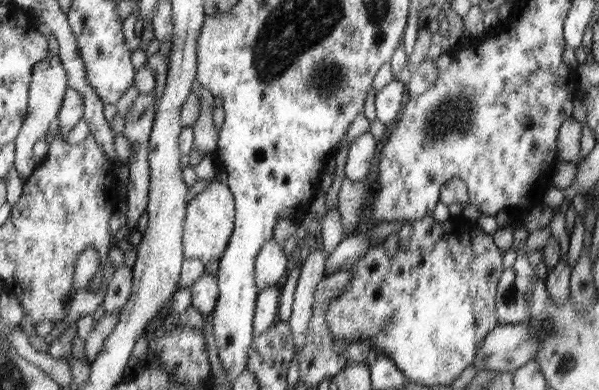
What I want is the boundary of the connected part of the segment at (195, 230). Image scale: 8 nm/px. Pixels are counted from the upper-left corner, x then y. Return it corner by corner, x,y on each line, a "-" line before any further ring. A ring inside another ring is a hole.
214,178
203,190
196,191
196,196
188,200
186,207
182,239
184,258
197,258
203,260
203,264
211,259
220,259
233,237
236,213
234,194
227,183

